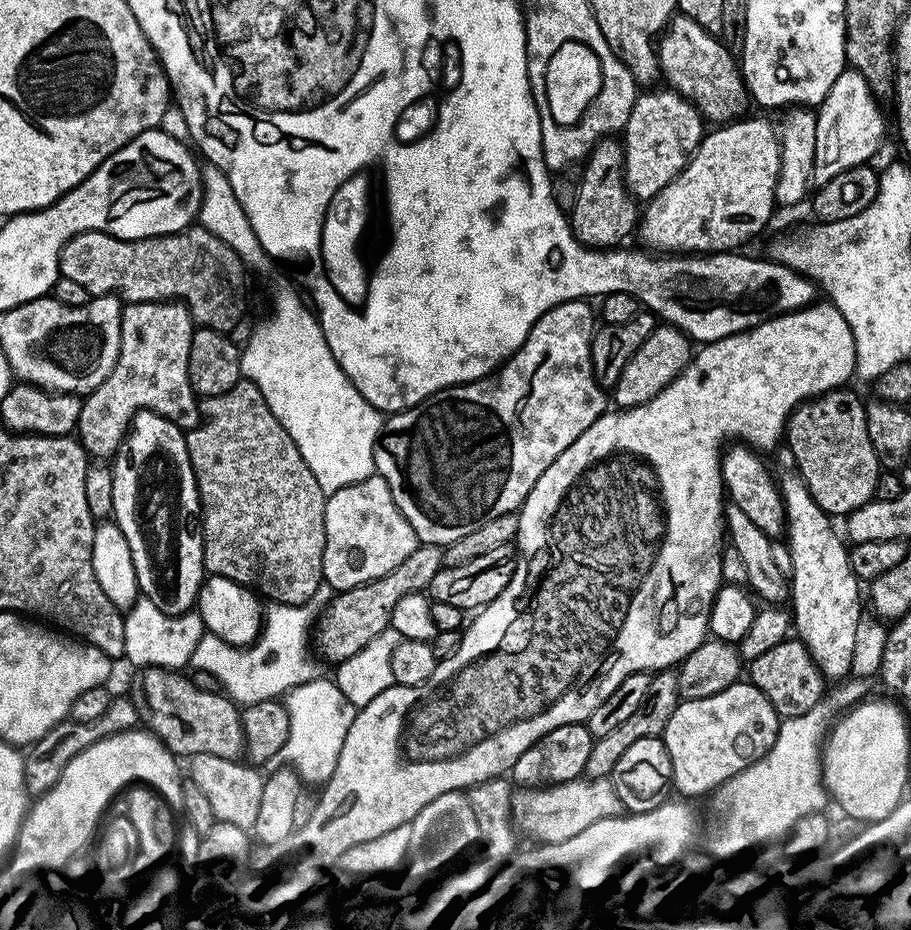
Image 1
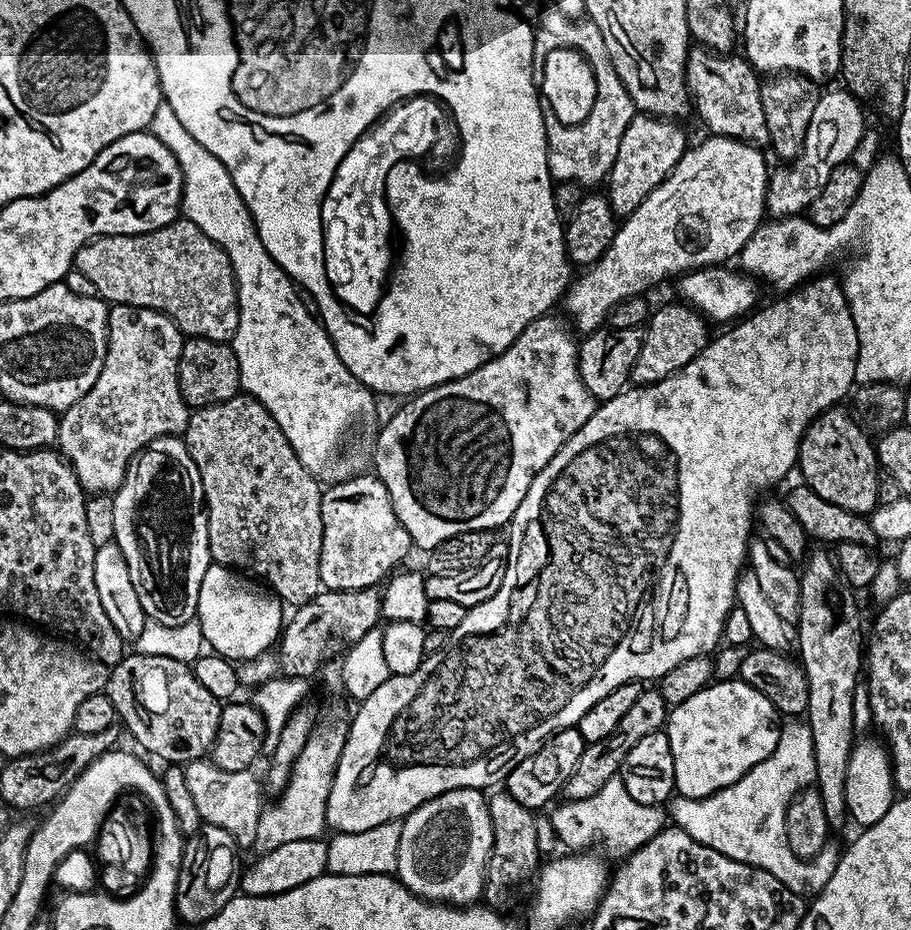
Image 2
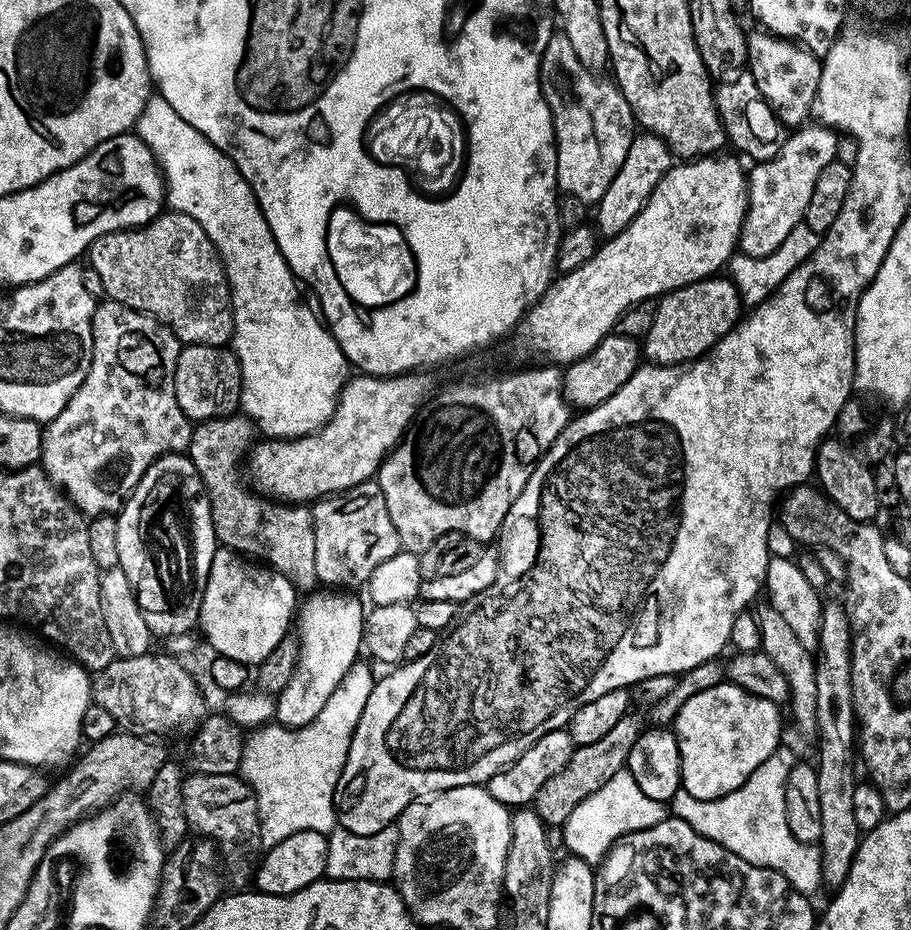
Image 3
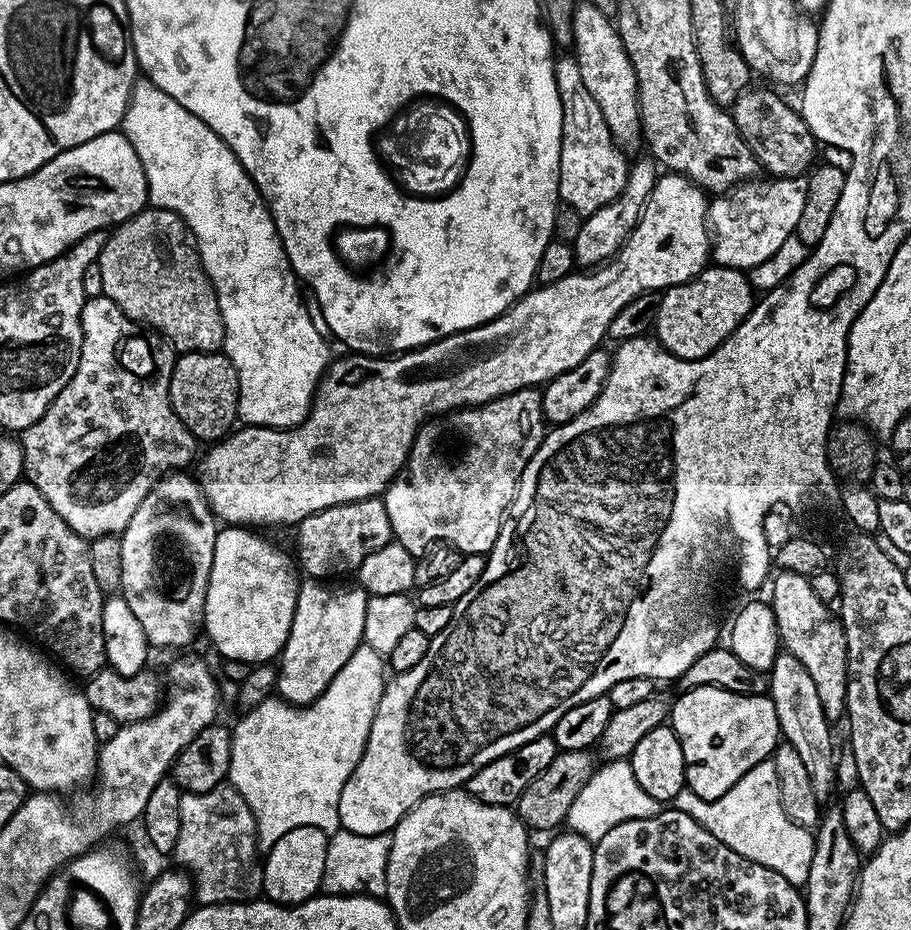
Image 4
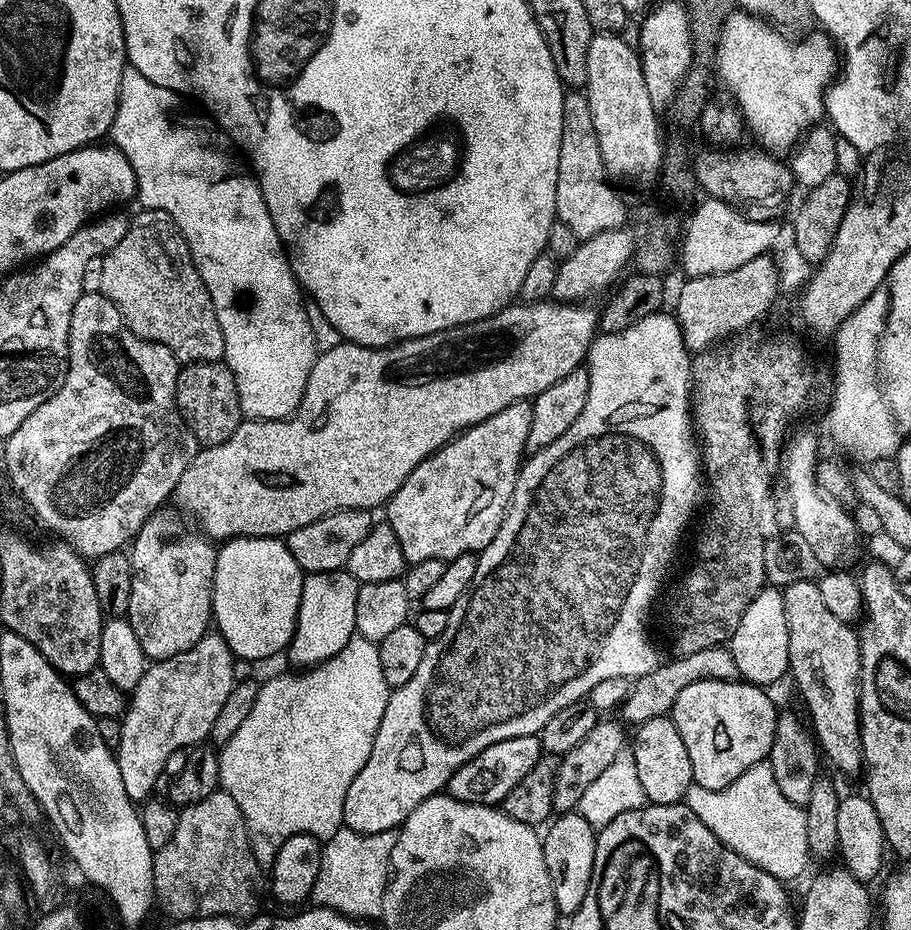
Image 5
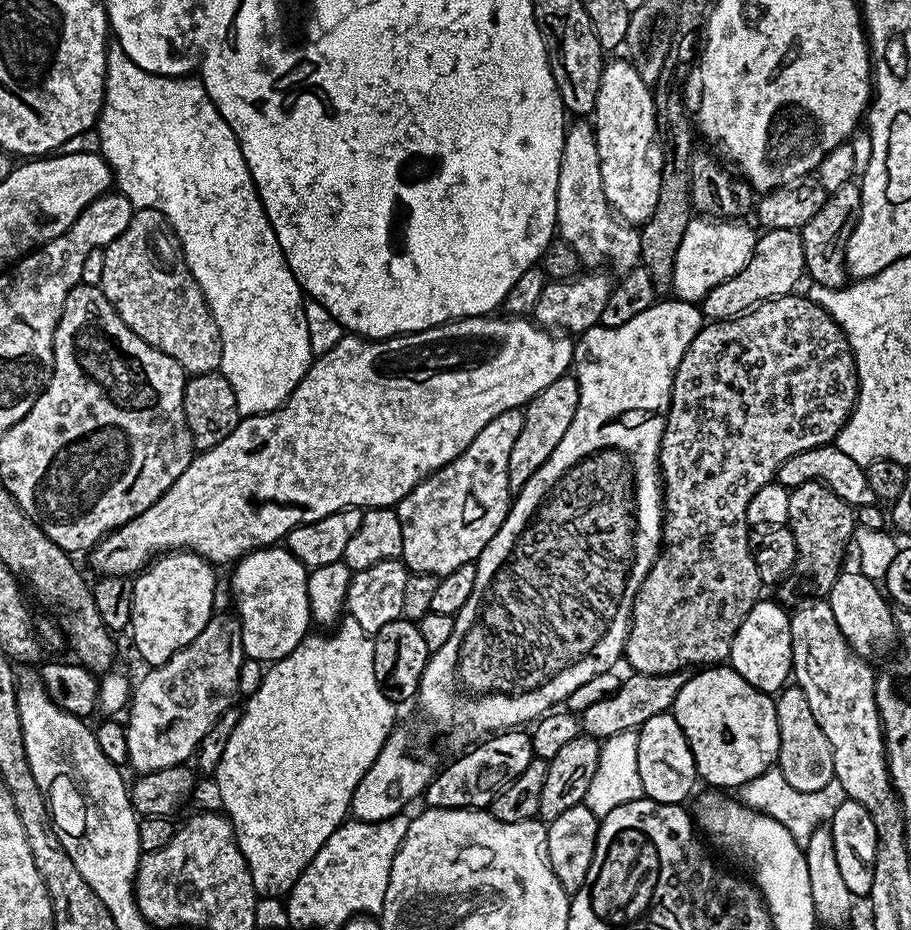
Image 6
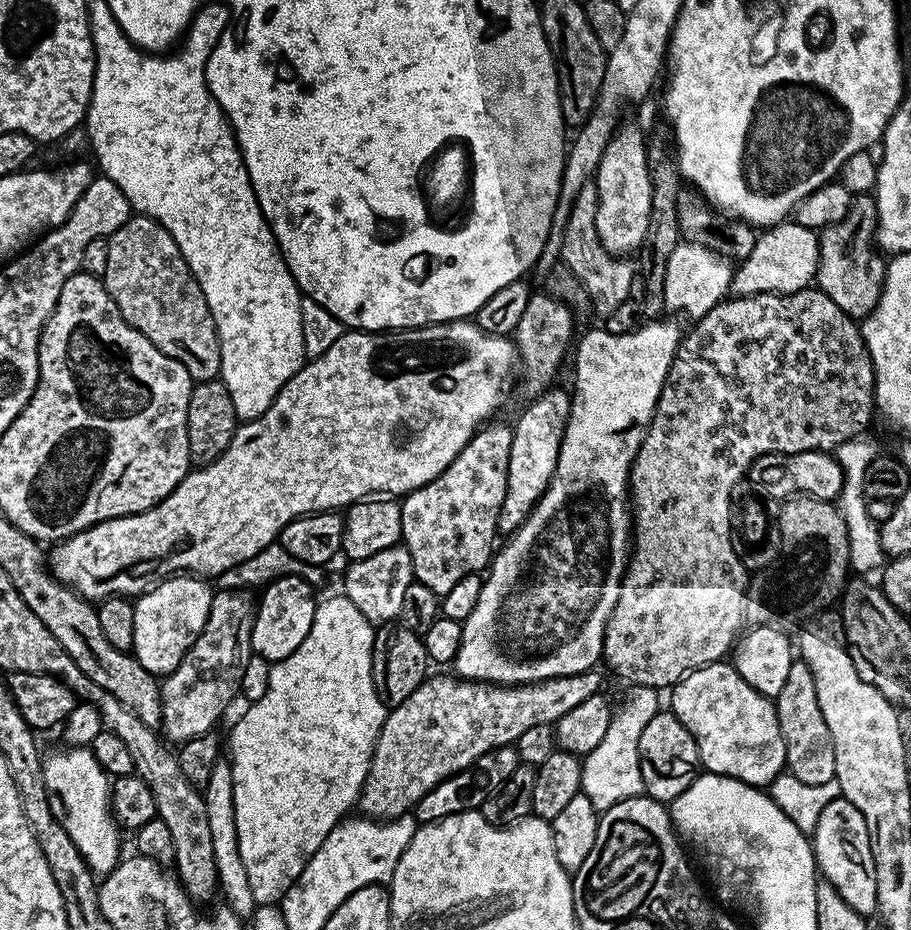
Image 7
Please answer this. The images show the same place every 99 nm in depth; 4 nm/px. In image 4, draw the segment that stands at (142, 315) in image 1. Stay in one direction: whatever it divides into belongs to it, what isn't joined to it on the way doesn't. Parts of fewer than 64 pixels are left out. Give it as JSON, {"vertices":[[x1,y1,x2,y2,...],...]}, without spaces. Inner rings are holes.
{"vertices":[[106,295,87,297,82,306,82,350,74,378,48,409,19,437,27,479,78,536,95,538,123,533,139,504,165,474,184,470,198,441,170,406,170,374,177,353,155,330,145,331]]}

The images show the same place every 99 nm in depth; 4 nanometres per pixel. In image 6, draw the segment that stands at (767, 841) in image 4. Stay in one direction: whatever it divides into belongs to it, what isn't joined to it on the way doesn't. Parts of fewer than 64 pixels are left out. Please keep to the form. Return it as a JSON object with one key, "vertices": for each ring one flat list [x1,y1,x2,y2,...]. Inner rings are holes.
{"vertices":[[779,766,770,767,762,774,758,774,758,778,754,778,739,789,738,796,755,812,766,814,780,822,782,826,786,826,794,842,802,846,810,842,810,834,814,834,814,830,818,830,831,821,834,810,838,810,838,806,842,806,842,802,848,799,846,790,842,790,842,782,837,780,826,782,822,790,810,790,809,792,794,790,794,786,790,786,790,782,782,778,782,770]]}

